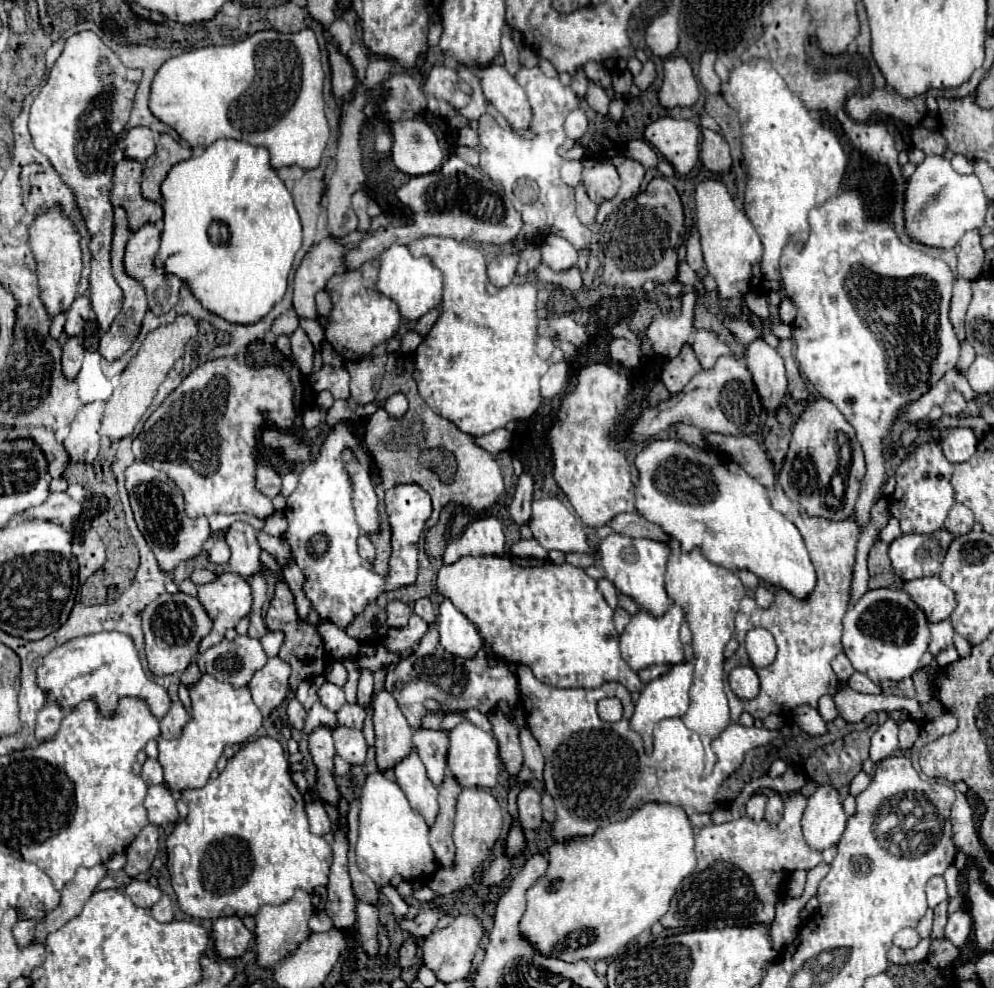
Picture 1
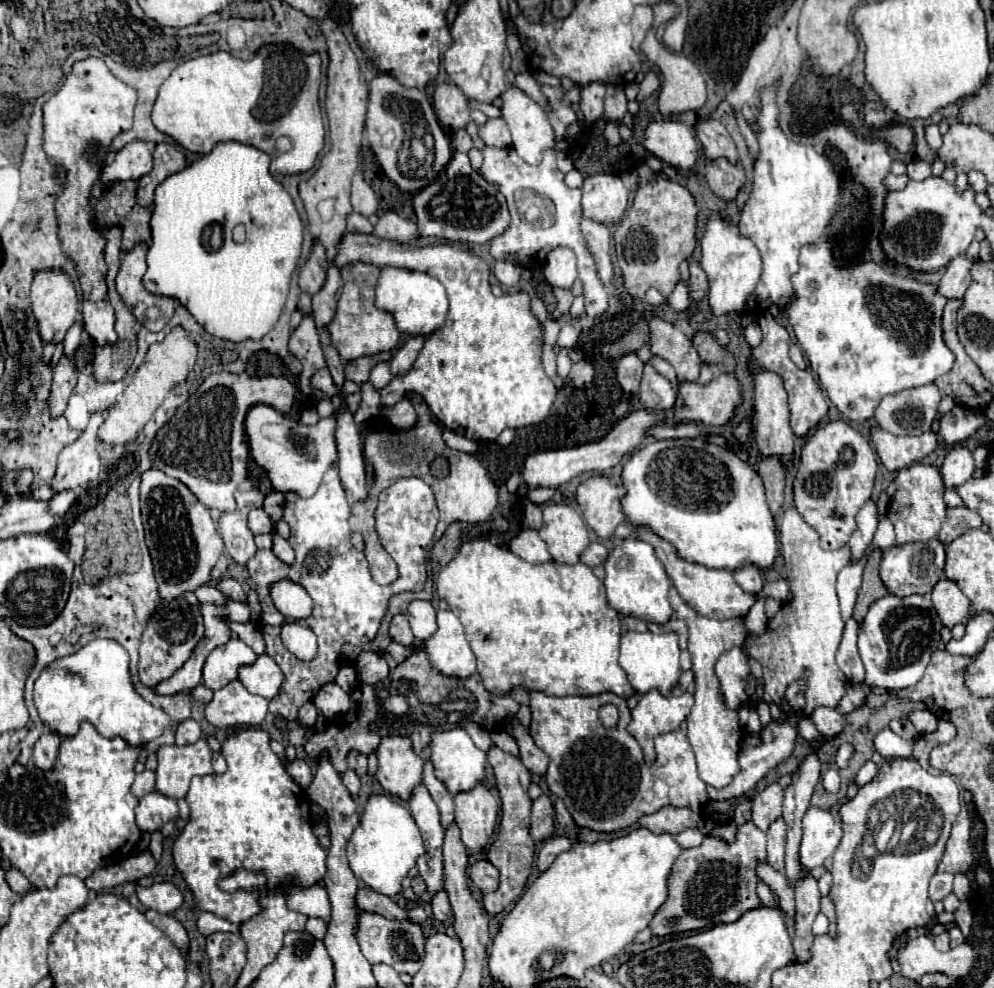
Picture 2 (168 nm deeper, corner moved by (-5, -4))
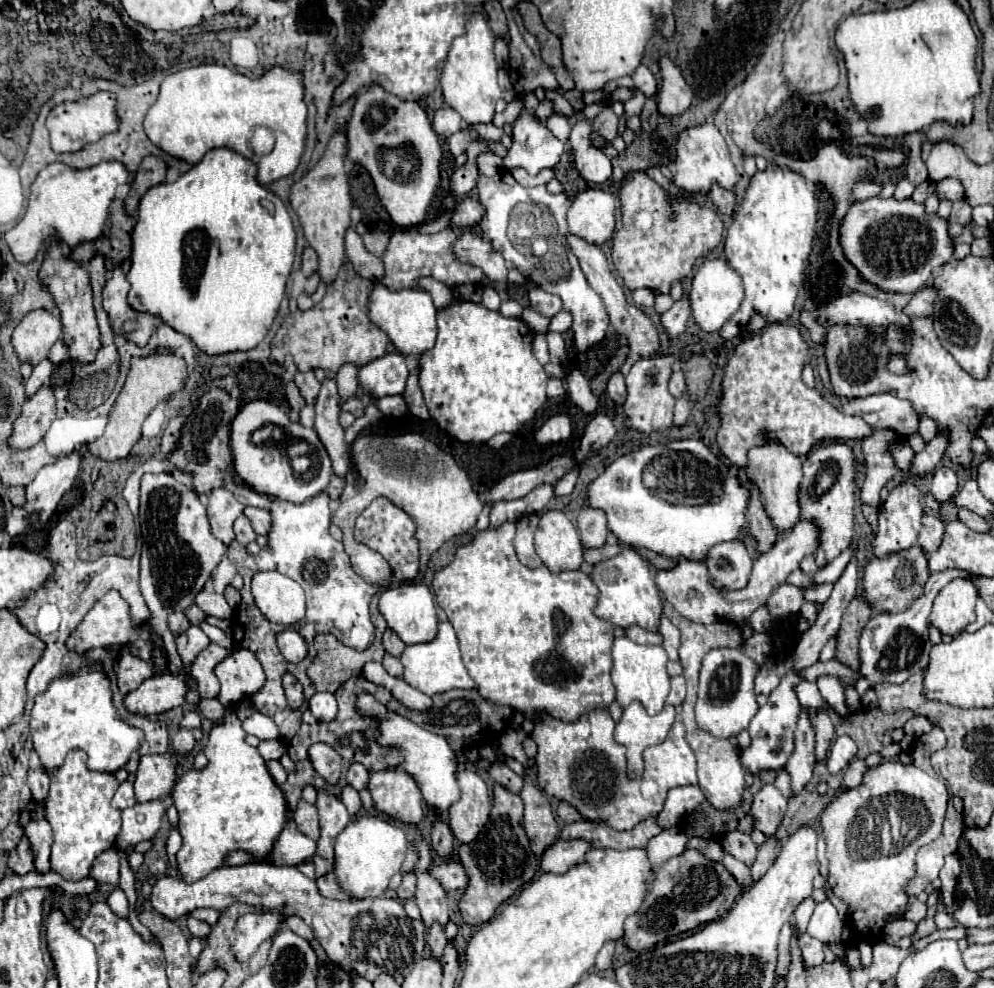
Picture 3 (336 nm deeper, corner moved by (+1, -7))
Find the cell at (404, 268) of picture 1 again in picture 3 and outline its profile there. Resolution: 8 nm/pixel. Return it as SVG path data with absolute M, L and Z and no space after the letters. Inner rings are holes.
M375 284L375 290L369 298L369 318L371 322L387 332L389 340L393 342L395 350L403 356L413 356L415 360L421 358L423 352L435 346L437 338L437 324L435 324L437 308L433 306L433 300L429 292L425 290L401 290L391 292L389 288Z

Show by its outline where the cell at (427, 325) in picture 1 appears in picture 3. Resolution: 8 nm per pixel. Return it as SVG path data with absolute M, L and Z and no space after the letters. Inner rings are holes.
M393 352L361 366L357 380L361 390L369 392L375 398L383 398L403 394L407 376L409 376L407 358L401 356L399 352Z

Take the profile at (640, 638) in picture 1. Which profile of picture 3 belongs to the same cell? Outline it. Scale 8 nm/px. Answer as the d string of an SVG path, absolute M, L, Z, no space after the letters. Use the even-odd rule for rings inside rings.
M627 636L615 638L613 642L613 684L617 690L617 702L621 708L629 706L633 700L641 702L647 714L657 714L665 706L665 698L669 694L669 674L665 670L667 654L663 646L641 646Z

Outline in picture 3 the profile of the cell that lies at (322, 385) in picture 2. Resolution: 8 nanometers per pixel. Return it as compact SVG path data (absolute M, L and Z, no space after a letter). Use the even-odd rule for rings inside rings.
M311 370L309 372L297 372L295 374L295 384L301 390L301 396L305 398L305 402L307 404L315 404L319 388L321 388L321 384L315 378L315 374Z

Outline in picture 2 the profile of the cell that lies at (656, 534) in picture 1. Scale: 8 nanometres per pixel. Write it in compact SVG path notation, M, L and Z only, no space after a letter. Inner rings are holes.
M639 525L639 527L633 527L633 531L641 541L647 541L647 543L651 543L655 547L657 557L665 565L665 571L667 571L669 579L673 581L675 589L679 591L679 595L683 595L683 599L687 599L687 603L691 603L691 607L695 607L701 615L707 615L711 619L745 617L749 607L755 603L755 595L741 591L741 587L733 581L731 571L727 571L727 569L709 569L709 567L703 567L703 565L689 563L689 561L681 559L677 555L677 549L669 541L655 535L649 527Z

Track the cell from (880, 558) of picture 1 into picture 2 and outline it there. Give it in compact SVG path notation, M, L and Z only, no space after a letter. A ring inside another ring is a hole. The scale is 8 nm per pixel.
M873 551L867 559L867 567L863 573L863 585L859 589L859 597L857 597L857 605L855 605L855 619L863 621L863 615L867 613L867 607L875 601L881 599L883 595L887 595L887 587L879 577L879 565L881 565L881 551Z

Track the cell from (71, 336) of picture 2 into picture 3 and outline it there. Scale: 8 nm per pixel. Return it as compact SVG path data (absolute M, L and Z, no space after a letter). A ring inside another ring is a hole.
M57 340L57 342L53 344L53 348L49 350L49 360L53 362L53 366L57 366L57 364L65 362L67 358L69 358L69 354L67 354L67 346L65 346L61 340Z

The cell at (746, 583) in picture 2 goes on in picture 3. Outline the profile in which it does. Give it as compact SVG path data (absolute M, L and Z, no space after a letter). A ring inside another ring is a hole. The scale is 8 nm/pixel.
M731 540L713 546L703 564L709 570L715 588L741 590L749 582L753 560L741 540Z

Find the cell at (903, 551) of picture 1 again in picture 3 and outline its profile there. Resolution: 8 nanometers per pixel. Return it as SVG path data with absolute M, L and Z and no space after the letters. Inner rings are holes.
M913 546L909 550L889 554L883 560L873 558L863 570L861 586L863 586L863 596L873 612L877 614L901 612L901 610L907 610L911 602L923 594L923 586L927 578L929 578L927 556L919 546Z

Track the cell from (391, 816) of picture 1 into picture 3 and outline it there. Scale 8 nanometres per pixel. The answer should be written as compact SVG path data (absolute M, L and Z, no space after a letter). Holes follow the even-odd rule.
M359 816L355 818L335 842L335 876L339 886L351 898L367 898L367 896L383 896L391 876L401 870L405 860L407 838L403 830L395 822L387 822L377 816Z

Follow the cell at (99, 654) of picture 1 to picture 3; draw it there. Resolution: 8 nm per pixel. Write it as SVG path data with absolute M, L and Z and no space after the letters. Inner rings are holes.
M99 664L91 666L93 672L67 674L57 682L49 684L49 690L35 698L35 706L31 710L31 736L35 752L39 754L41 768L45 772L57 770L63 764L63 758L71 750L83 750L87 754L87 768L95 772L117 772L123 768L141 742L141 730L119 720L113 702L111 702L111 682L99 668Z

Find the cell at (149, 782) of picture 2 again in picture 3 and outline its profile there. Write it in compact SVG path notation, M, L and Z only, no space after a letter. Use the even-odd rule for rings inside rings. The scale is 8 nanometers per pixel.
M127 780L119 784L113 800L111 800L111 806L117 808L117 810L125 810L129 806L135 804L135 796L133 796L133 784L129 784Z

